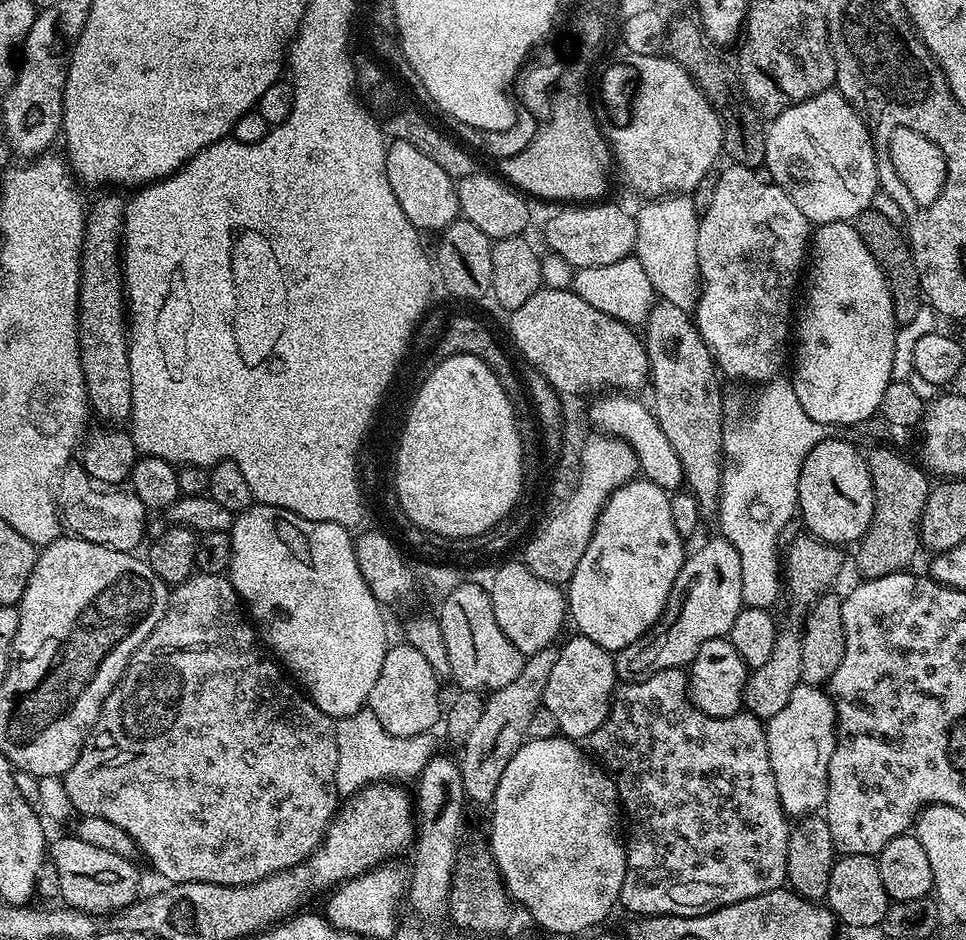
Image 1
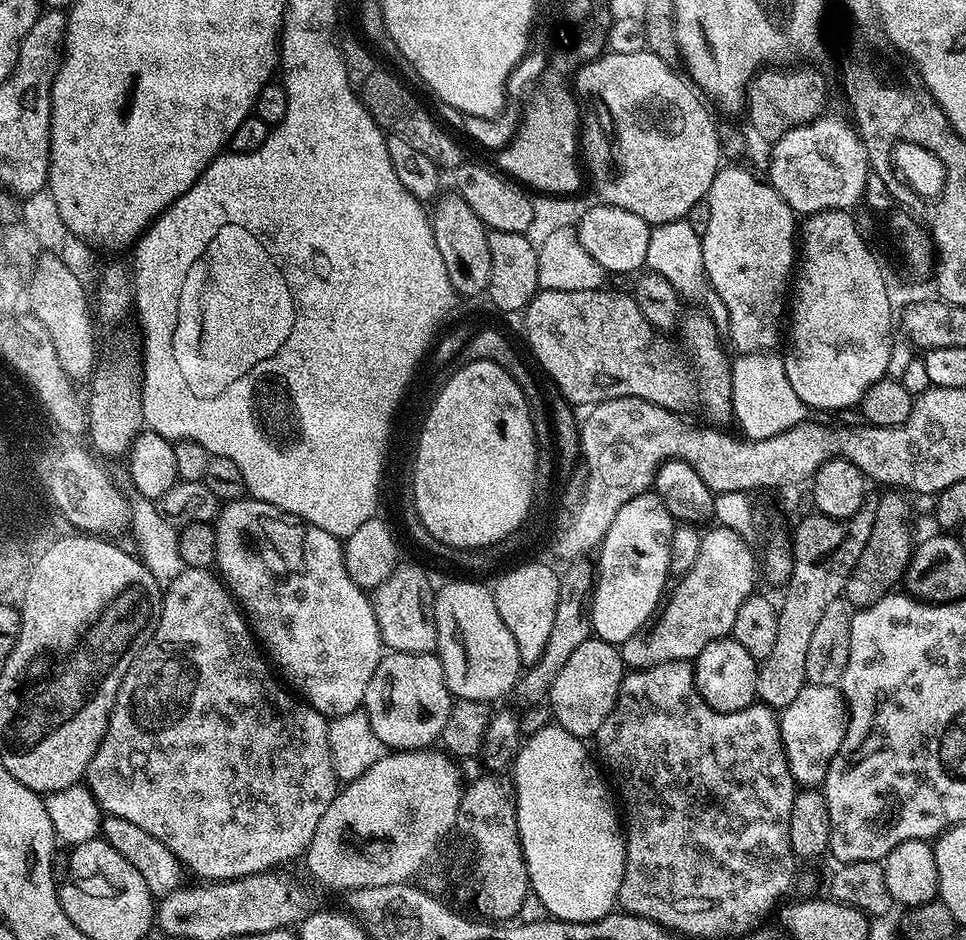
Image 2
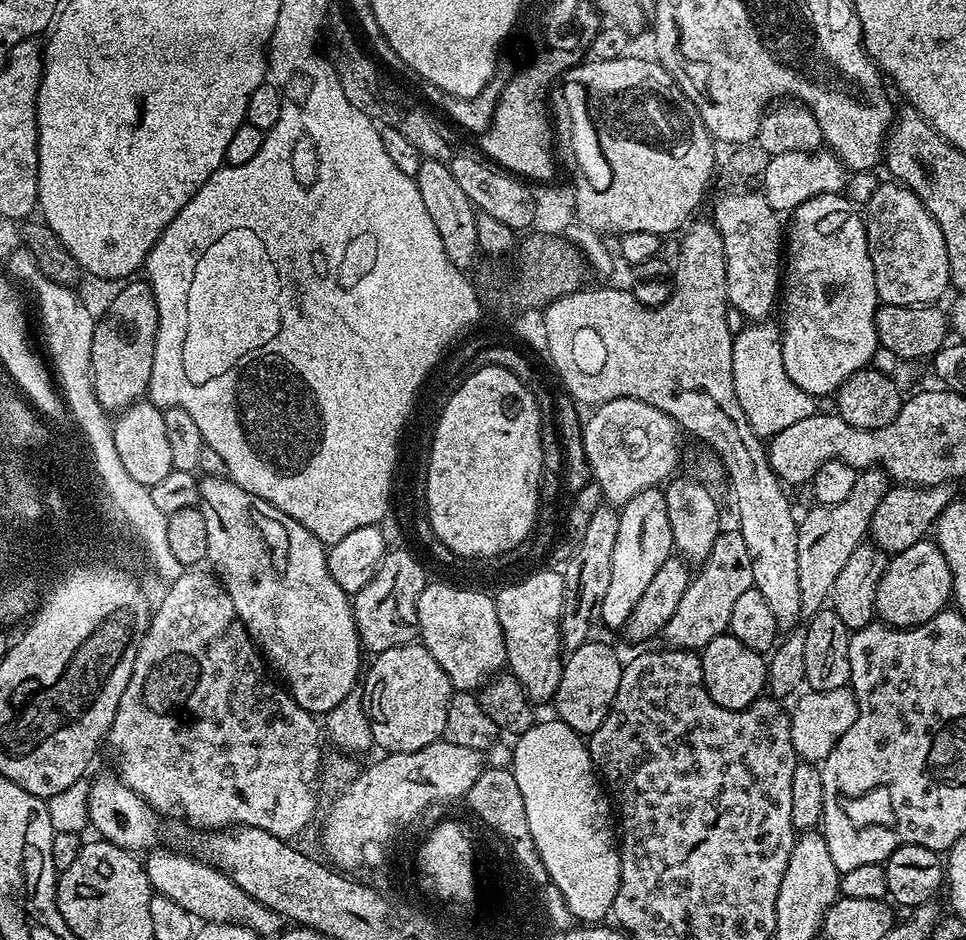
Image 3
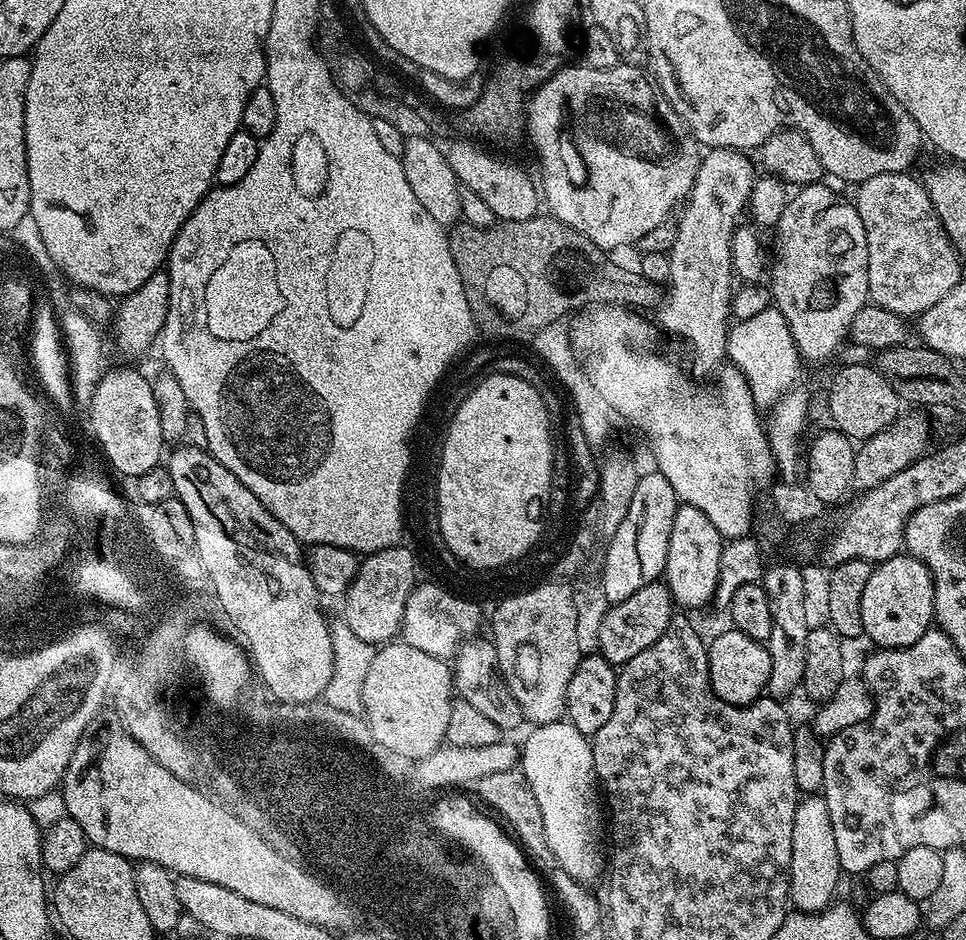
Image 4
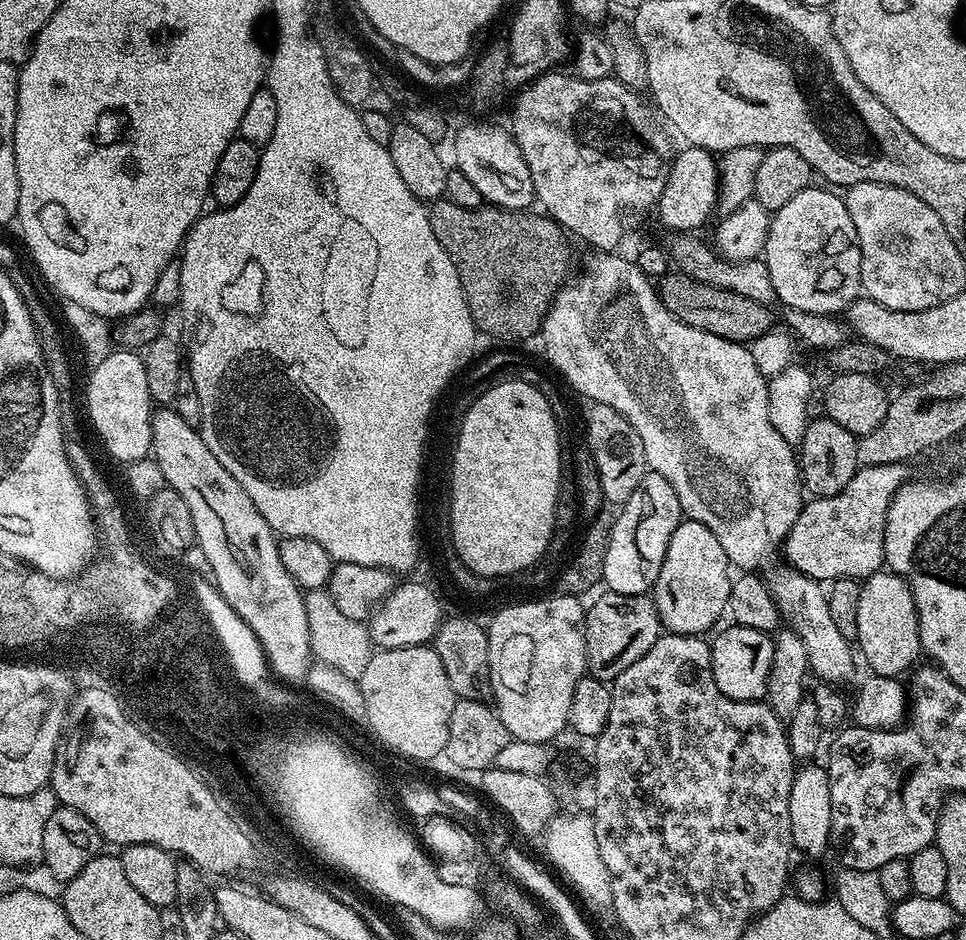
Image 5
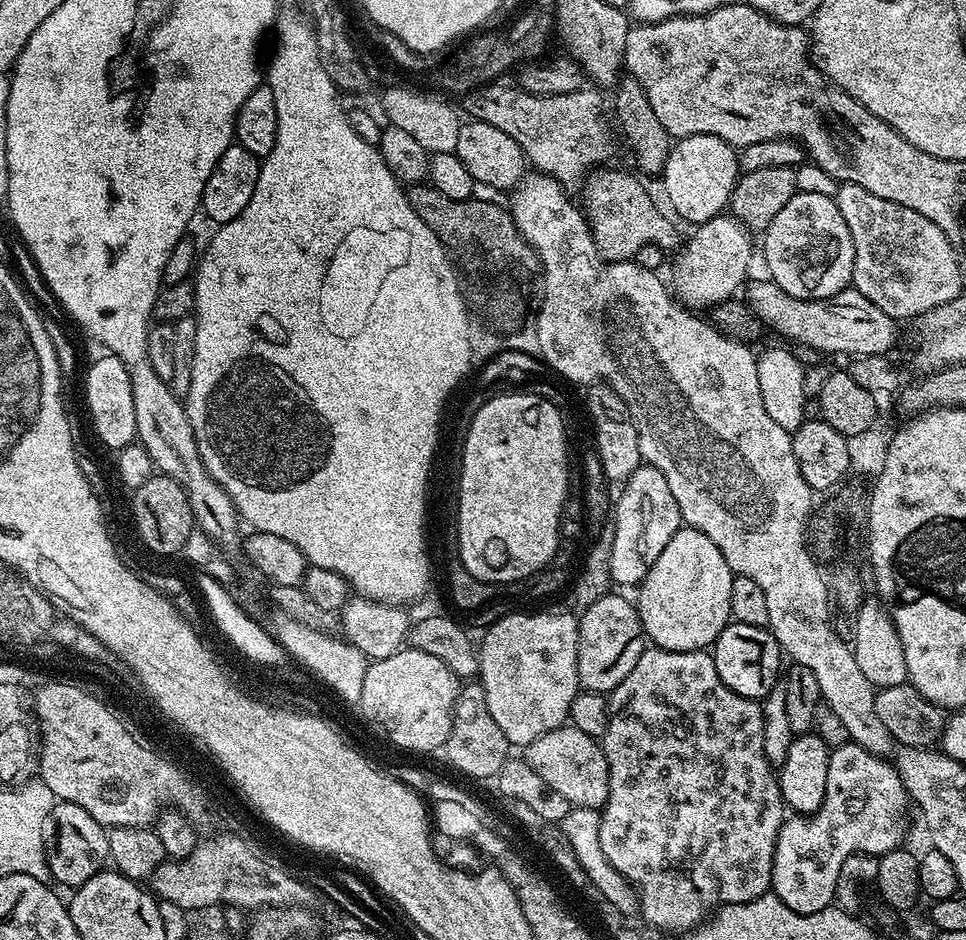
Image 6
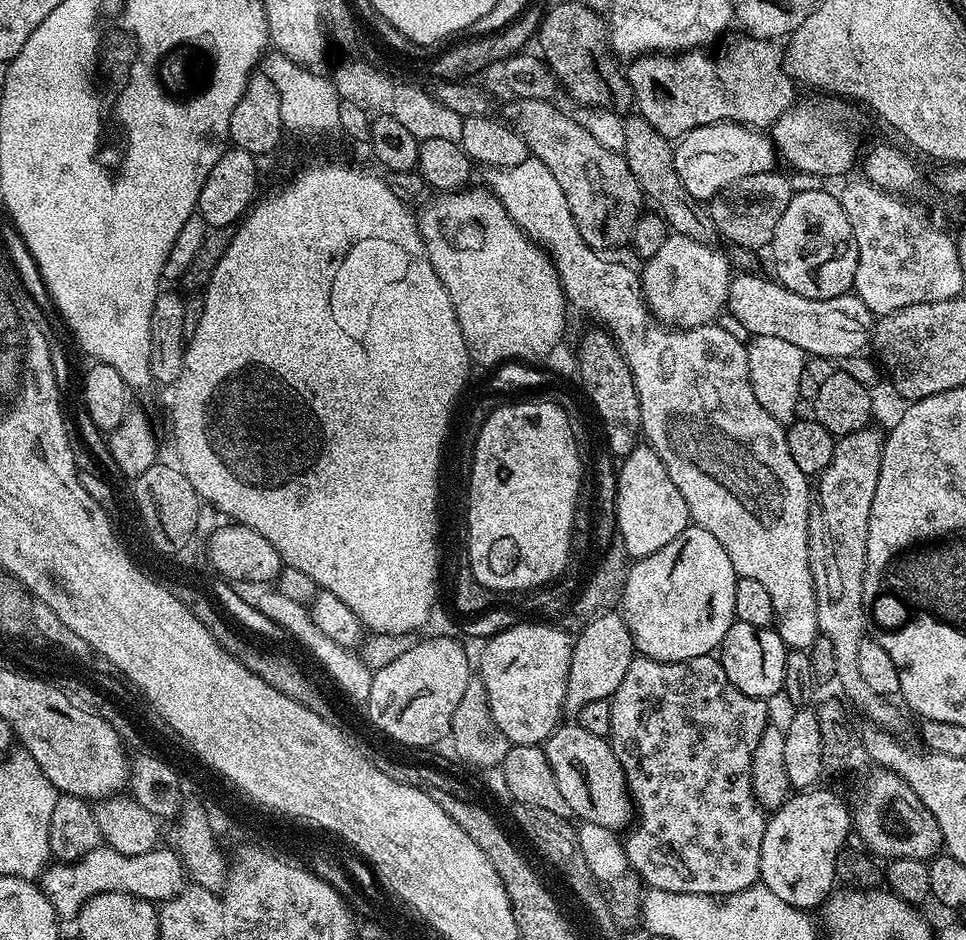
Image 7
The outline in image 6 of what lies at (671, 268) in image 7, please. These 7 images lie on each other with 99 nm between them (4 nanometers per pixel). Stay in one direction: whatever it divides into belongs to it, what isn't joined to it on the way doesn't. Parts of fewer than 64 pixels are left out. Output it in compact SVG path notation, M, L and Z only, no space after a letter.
M731 214L710 218L693 232L696 233L689 240L687 237L686 243L675 253L670 291L689 310L711 310L724 300L733 299L736 291L745 287L749 279L748 267L752 264L753 237L749 229Z

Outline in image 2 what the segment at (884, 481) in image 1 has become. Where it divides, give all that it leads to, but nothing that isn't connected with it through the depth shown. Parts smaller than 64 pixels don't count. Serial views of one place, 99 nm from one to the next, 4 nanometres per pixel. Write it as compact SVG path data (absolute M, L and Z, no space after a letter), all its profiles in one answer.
M900 490L885 492L888 493L876 500L874 530L870 530L866 547L863 548L844 587L845 599L854 608L872 605L878 598L891 591L901 581L912 557L914 539L912 540L912 528L908 525L912 520L912 508L907 500L909 497Z

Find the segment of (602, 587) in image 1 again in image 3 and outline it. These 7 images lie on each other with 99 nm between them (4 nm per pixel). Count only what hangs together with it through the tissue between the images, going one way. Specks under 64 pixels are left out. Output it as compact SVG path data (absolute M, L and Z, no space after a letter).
M659 487L642 490L642 494L623 504L619 513L618 542L614 542L614 570L610 574L610 586L606 589L606 598L602 598L598 617L601 625L604 623L606 627L616 630L623 629L634 606L638 606L638 598L642 598L654 574L658 574L658 566L662 566L662 562L666 562L666 558L674 552L666 498Z

